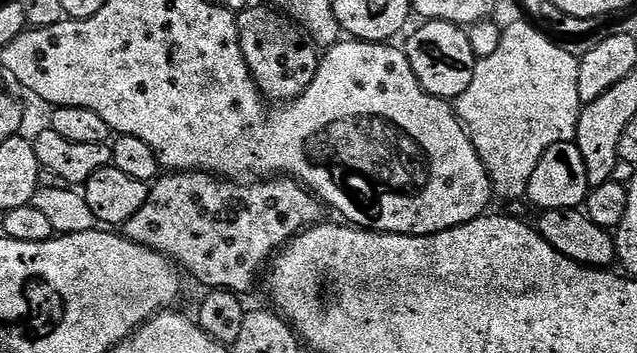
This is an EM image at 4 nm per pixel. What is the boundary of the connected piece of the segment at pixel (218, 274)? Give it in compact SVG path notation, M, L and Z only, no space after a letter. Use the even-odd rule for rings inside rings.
M174 171L161 174L151 184L146 205L124 223L122 231L130 241L168 256L181 268L184 266L198 282L205 283L205 288L245 293L259 279L261 282L266 268L273 262L274 253L301 231L325 218L323 210L321 200L292 177L233 181L210 175L207 171Z

